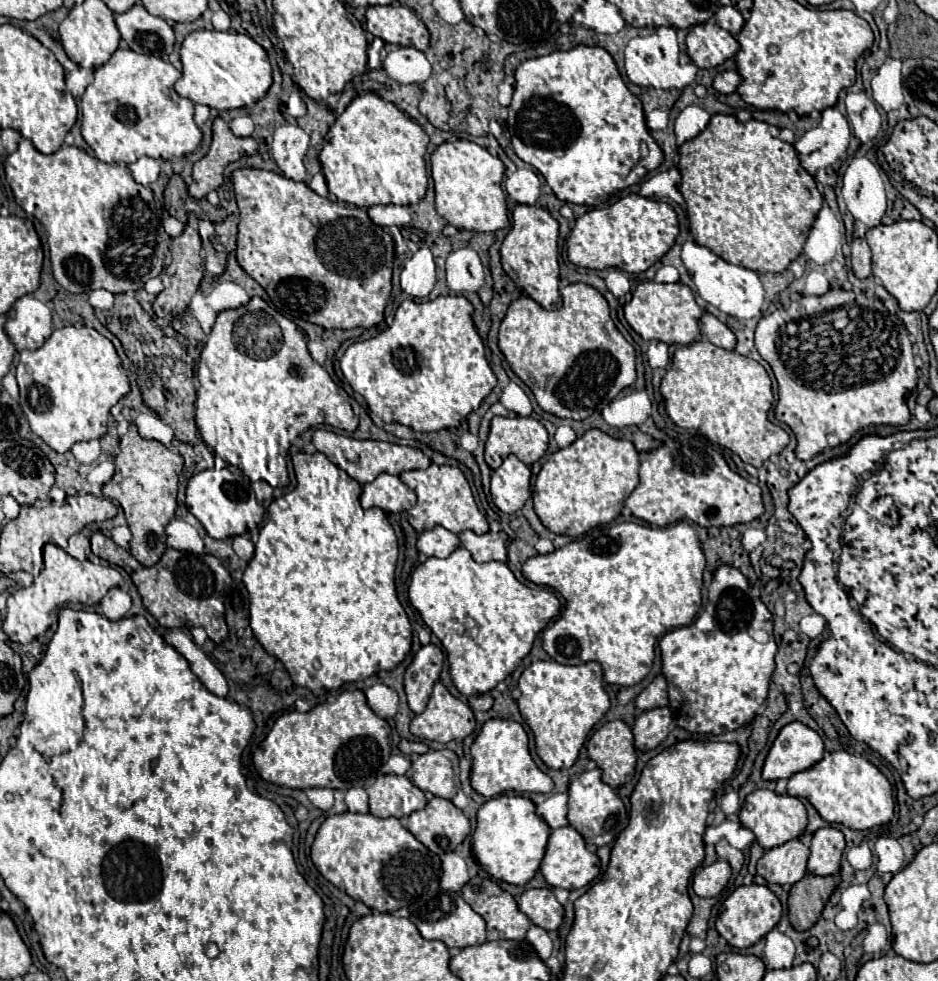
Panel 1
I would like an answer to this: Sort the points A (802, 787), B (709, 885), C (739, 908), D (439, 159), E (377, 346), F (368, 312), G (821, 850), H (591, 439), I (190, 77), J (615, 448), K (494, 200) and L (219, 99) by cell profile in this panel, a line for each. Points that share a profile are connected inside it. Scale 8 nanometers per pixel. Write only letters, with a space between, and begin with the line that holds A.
A
B
C
D K
E
F
G
H J
I L

